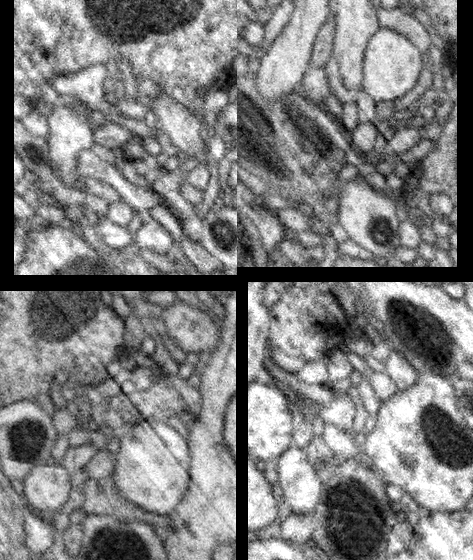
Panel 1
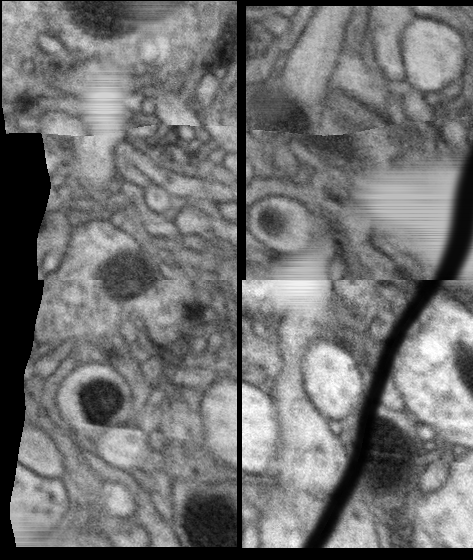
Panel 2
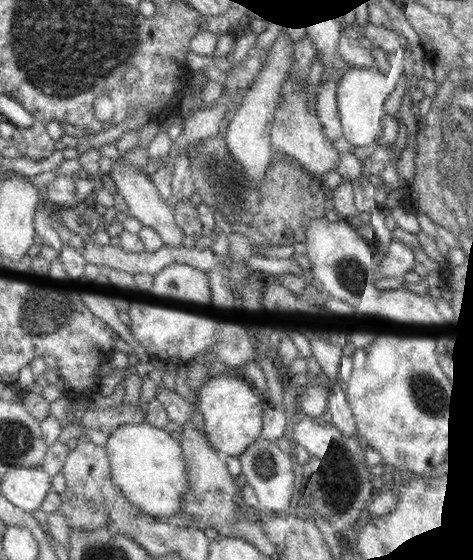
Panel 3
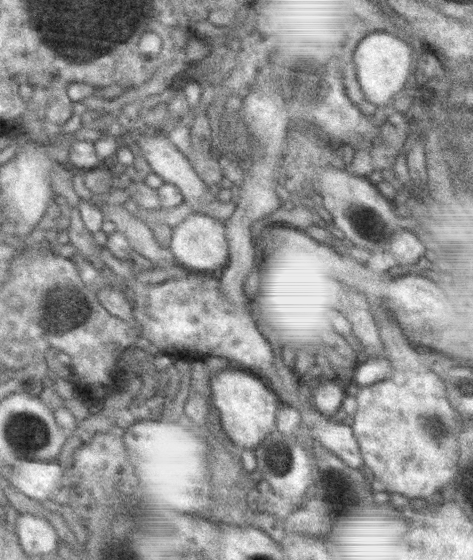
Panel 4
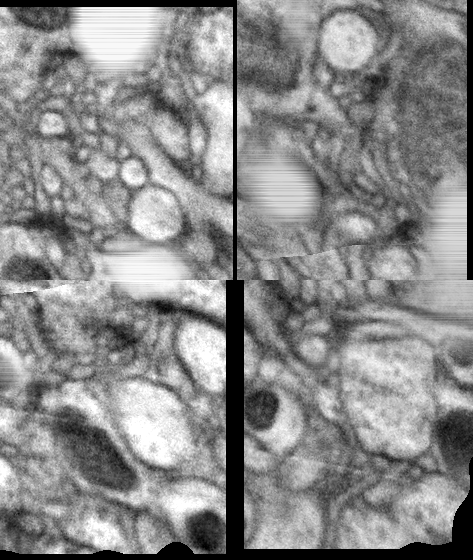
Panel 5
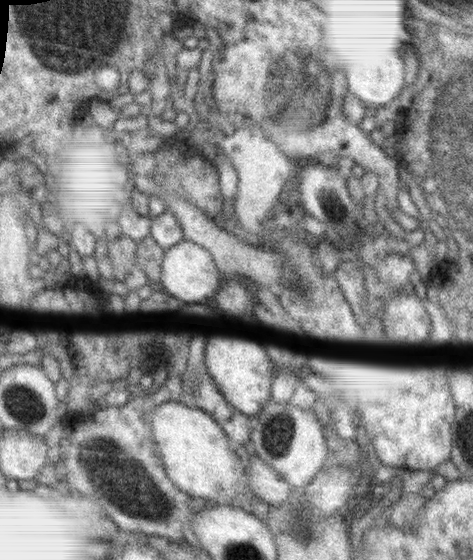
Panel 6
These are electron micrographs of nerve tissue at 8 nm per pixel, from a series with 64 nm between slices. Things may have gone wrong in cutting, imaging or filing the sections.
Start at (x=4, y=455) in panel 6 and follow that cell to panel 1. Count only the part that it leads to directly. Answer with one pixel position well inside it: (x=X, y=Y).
(x=49, y=488)

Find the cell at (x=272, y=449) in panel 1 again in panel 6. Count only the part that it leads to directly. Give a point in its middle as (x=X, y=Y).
(x=234, y=361)

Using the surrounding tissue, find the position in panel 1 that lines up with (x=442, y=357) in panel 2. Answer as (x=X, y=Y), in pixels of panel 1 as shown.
(x=410, y=419)

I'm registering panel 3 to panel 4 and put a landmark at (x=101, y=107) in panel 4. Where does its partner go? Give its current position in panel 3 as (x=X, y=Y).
(x=81, y=145)

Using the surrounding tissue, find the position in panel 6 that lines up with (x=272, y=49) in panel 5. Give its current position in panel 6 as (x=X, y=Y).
(x=302, y=83)

